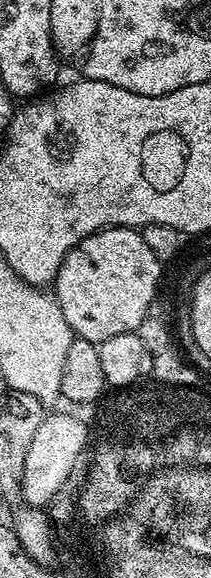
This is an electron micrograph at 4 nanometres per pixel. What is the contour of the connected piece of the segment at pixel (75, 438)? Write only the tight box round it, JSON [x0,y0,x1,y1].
[22,413,88,505]

